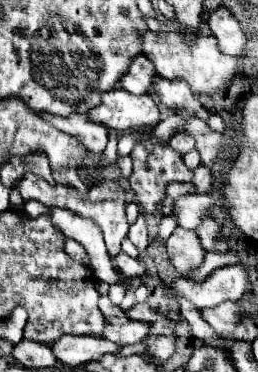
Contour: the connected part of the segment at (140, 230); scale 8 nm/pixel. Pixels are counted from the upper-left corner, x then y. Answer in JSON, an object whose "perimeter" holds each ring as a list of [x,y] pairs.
{"perimeter":[[[139,215],[139,219],[135,221],[135,225],[129,227],[129,241],[139,249],[139,251],[145,251],[147,245],[149,245],[149,239],[147,239],[147,225],[145,225],[145,219]]]}

